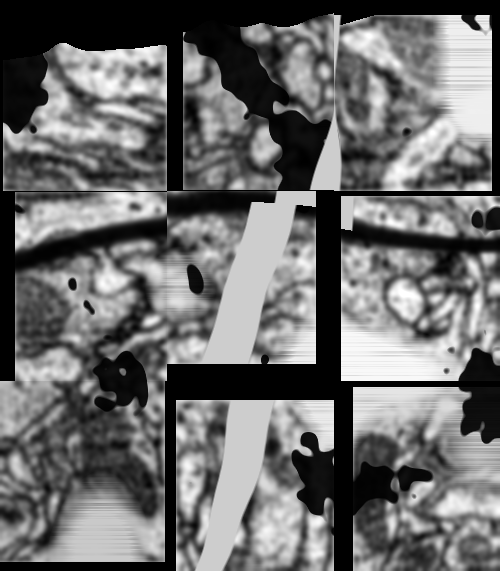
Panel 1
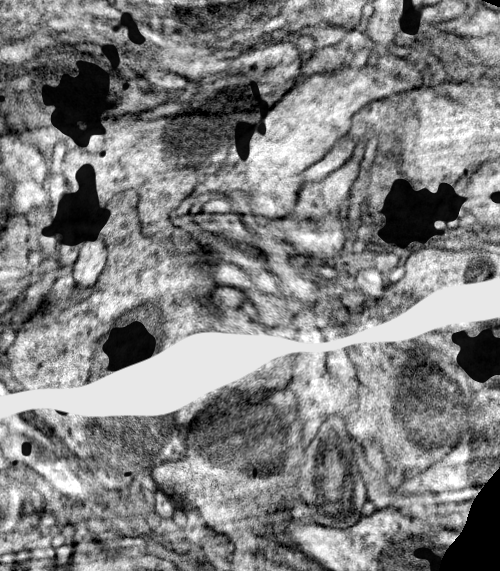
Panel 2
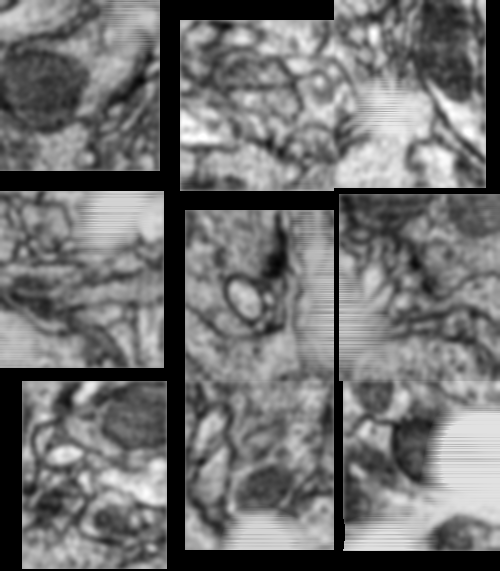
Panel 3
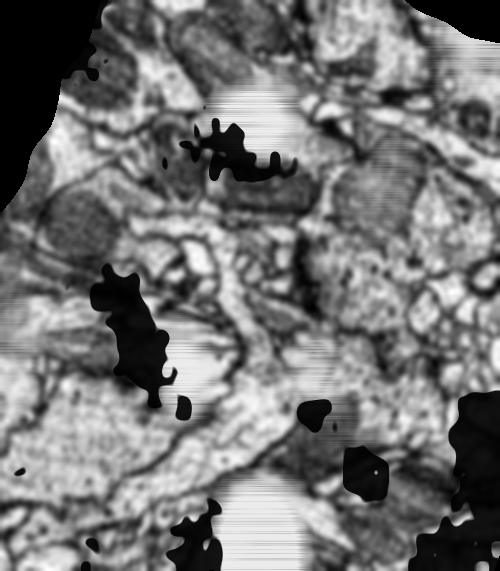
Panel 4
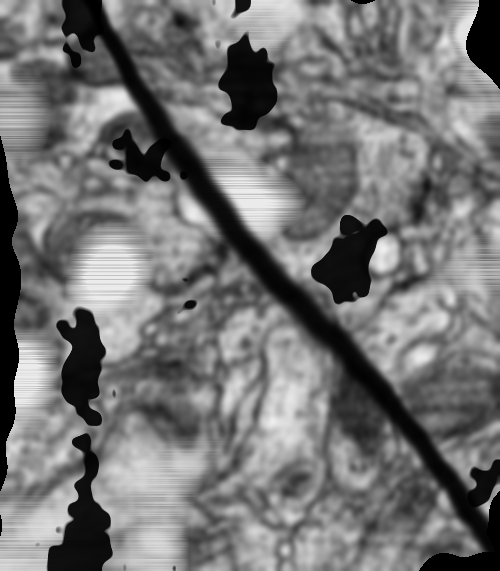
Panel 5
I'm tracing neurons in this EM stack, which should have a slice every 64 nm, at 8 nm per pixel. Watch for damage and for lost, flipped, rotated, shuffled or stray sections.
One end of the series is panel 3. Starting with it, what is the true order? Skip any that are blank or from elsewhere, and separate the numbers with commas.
3, 1, 5, 2, 4

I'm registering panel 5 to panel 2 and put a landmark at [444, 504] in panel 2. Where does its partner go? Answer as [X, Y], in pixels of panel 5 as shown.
[35, 187]

